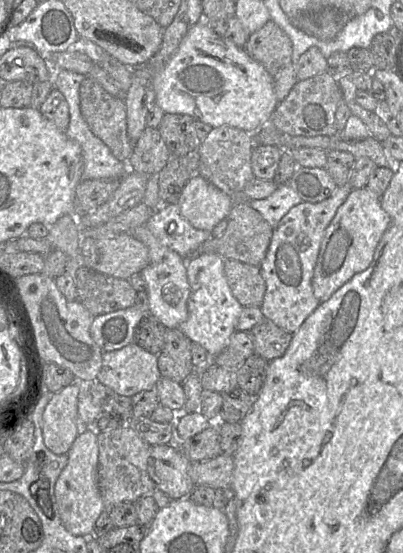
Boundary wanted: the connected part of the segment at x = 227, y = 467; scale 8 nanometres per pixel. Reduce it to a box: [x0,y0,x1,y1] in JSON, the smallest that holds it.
[189,454,233,489]

